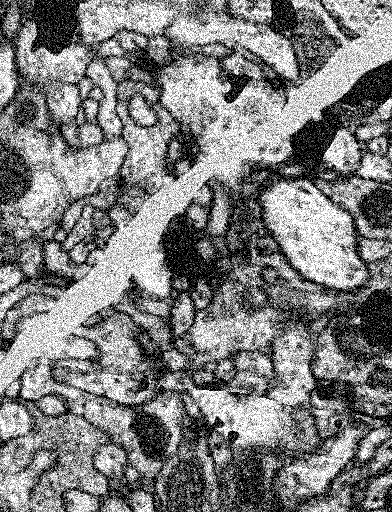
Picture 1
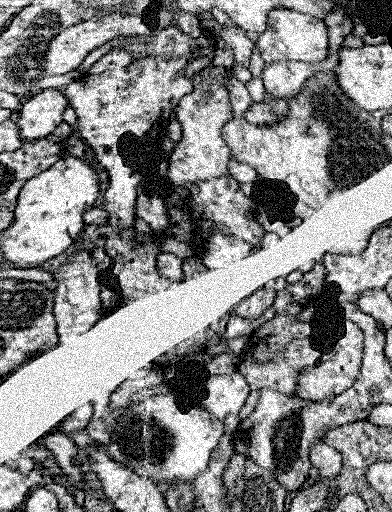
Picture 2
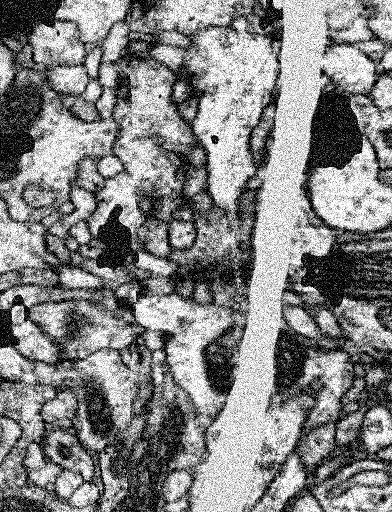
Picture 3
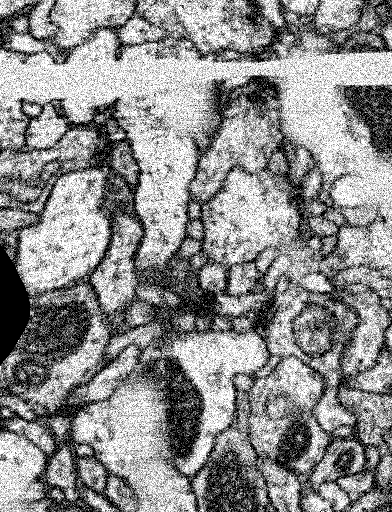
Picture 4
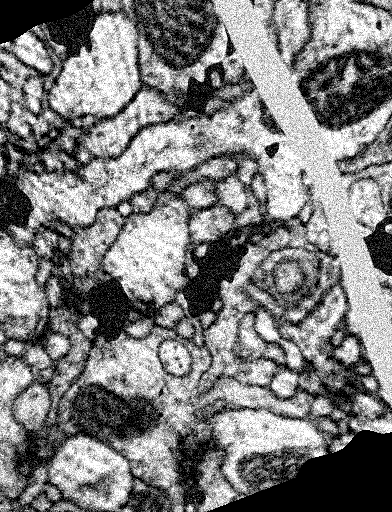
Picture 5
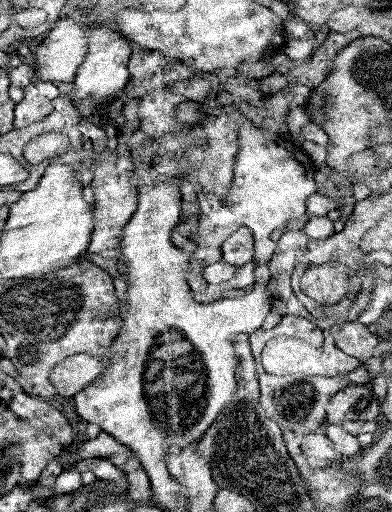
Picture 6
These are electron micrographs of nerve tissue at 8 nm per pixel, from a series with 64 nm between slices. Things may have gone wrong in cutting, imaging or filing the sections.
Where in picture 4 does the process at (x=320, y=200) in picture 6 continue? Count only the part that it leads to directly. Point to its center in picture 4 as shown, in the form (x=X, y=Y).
(x=321, y=229)

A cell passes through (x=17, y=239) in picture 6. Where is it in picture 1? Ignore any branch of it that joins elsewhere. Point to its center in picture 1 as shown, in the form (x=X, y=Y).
(x=319, y=238)

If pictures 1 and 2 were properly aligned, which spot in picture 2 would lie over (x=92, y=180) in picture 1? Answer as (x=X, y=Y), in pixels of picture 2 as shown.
(x=263, y=171)

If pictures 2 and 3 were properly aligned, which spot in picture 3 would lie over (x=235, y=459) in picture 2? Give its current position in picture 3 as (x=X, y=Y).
(x=148, y=374)

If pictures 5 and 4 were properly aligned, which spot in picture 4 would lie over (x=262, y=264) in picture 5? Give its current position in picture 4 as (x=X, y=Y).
(x=298, y=307)

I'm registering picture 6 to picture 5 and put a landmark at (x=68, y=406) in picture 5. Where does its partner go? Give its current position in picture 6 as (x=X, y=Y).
(x=359, y=48)

